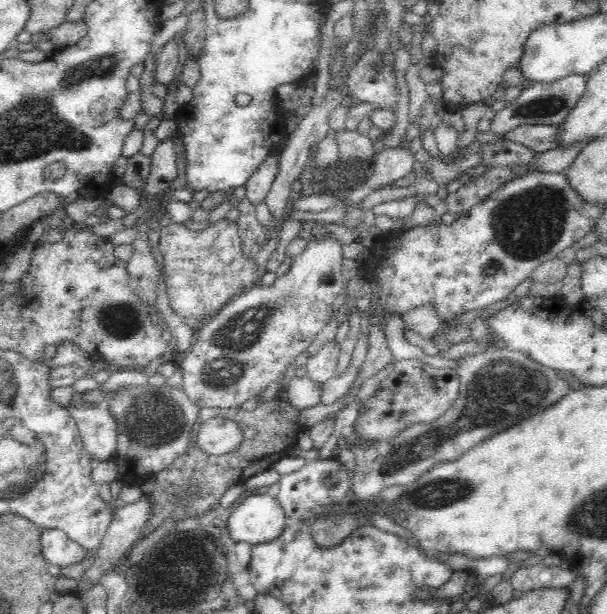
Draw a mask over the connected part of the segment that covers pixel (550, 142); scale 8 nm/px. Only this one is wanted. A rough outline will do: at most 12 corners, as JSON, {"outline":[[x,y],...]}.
{"outline":[[521,125],[502,137],[536,153],[557,146],[557,125]]}

